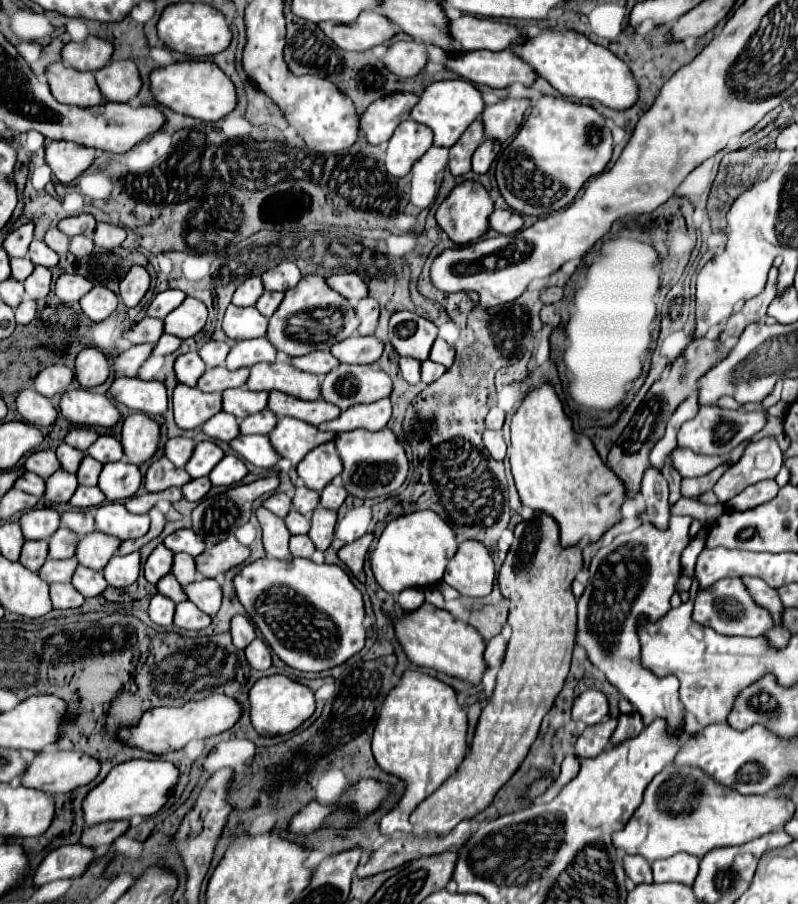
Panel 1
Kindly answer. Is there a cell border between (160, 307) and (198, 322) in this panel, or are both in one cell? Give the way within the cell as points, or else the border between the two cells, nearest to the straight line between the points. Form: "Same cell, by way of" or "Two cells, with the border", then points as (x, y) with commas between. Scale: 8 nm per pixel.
Two cells, with the border (164, 320), (168, 313), (171, 313), (172, 311), (174, 311), (174, 309), (176, 309), (176, 307), (182, 305), (184, 299), (187, 299), (187, 296)

